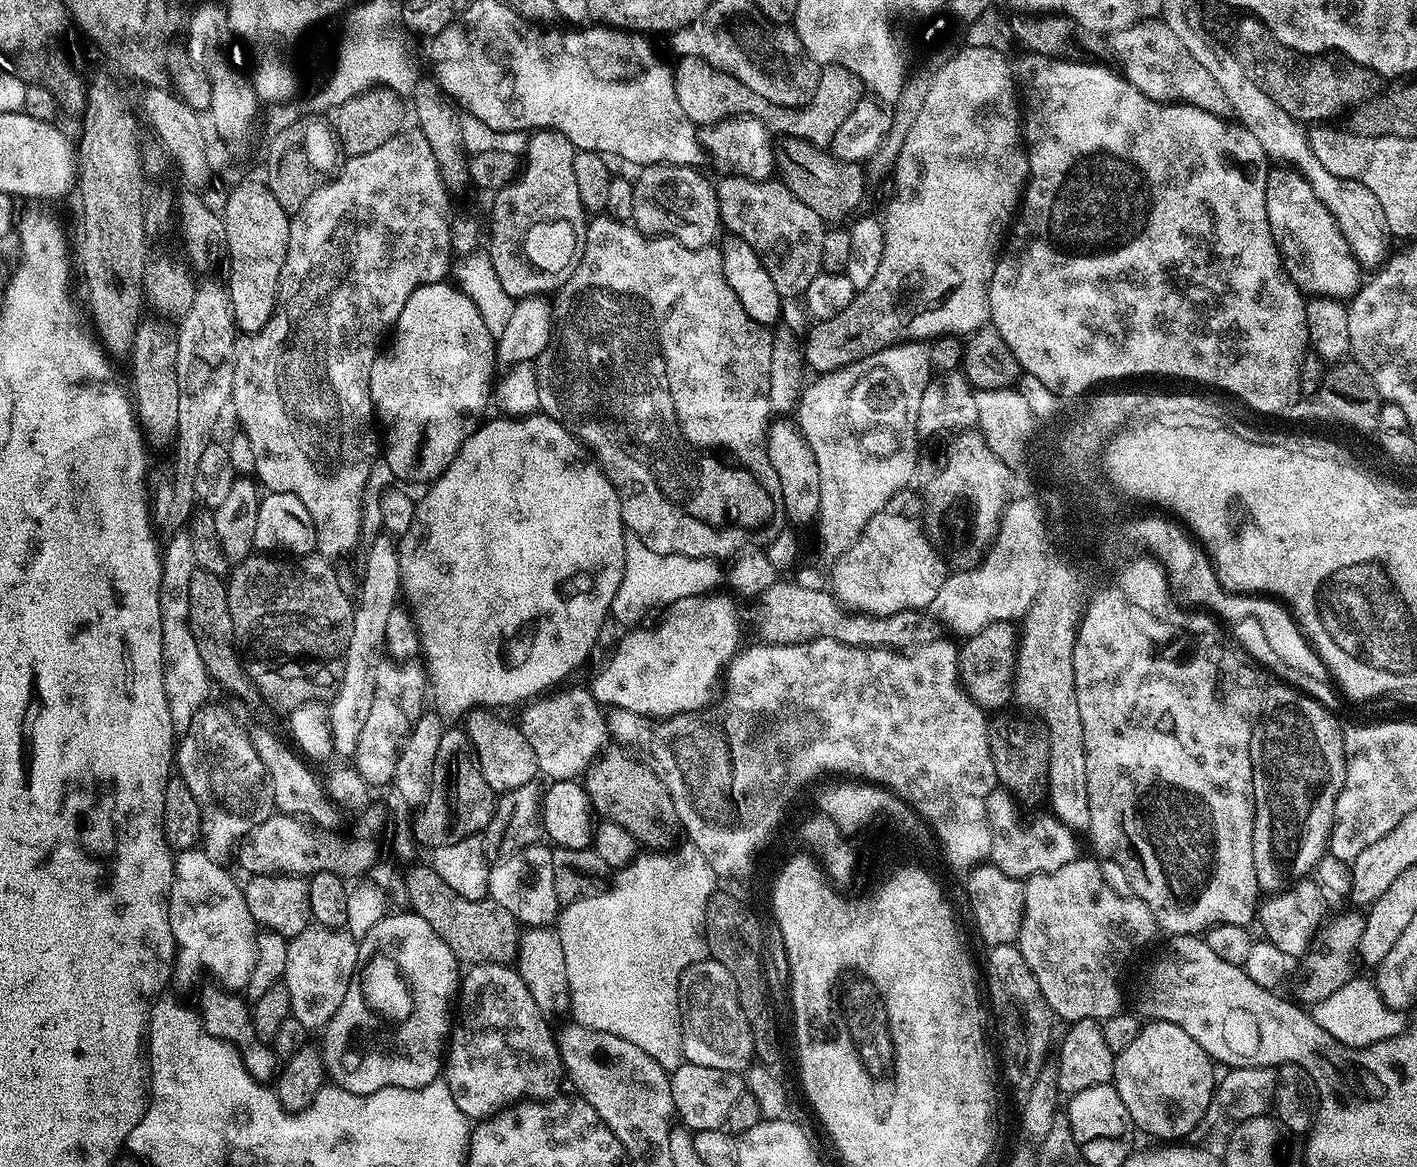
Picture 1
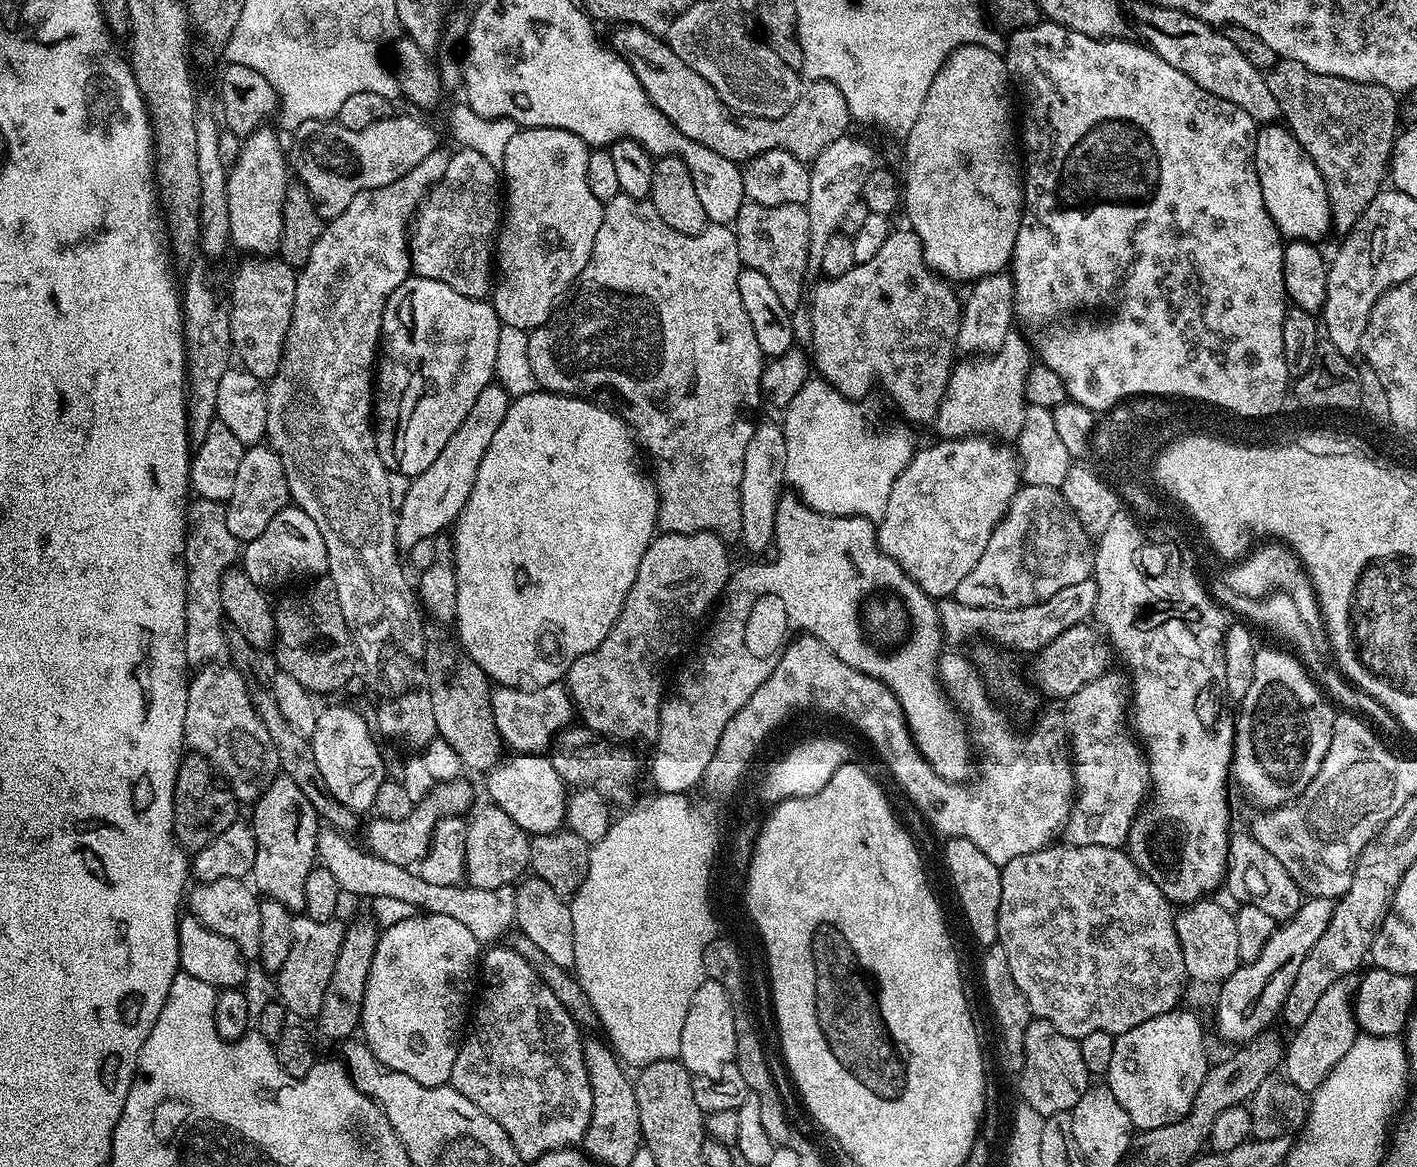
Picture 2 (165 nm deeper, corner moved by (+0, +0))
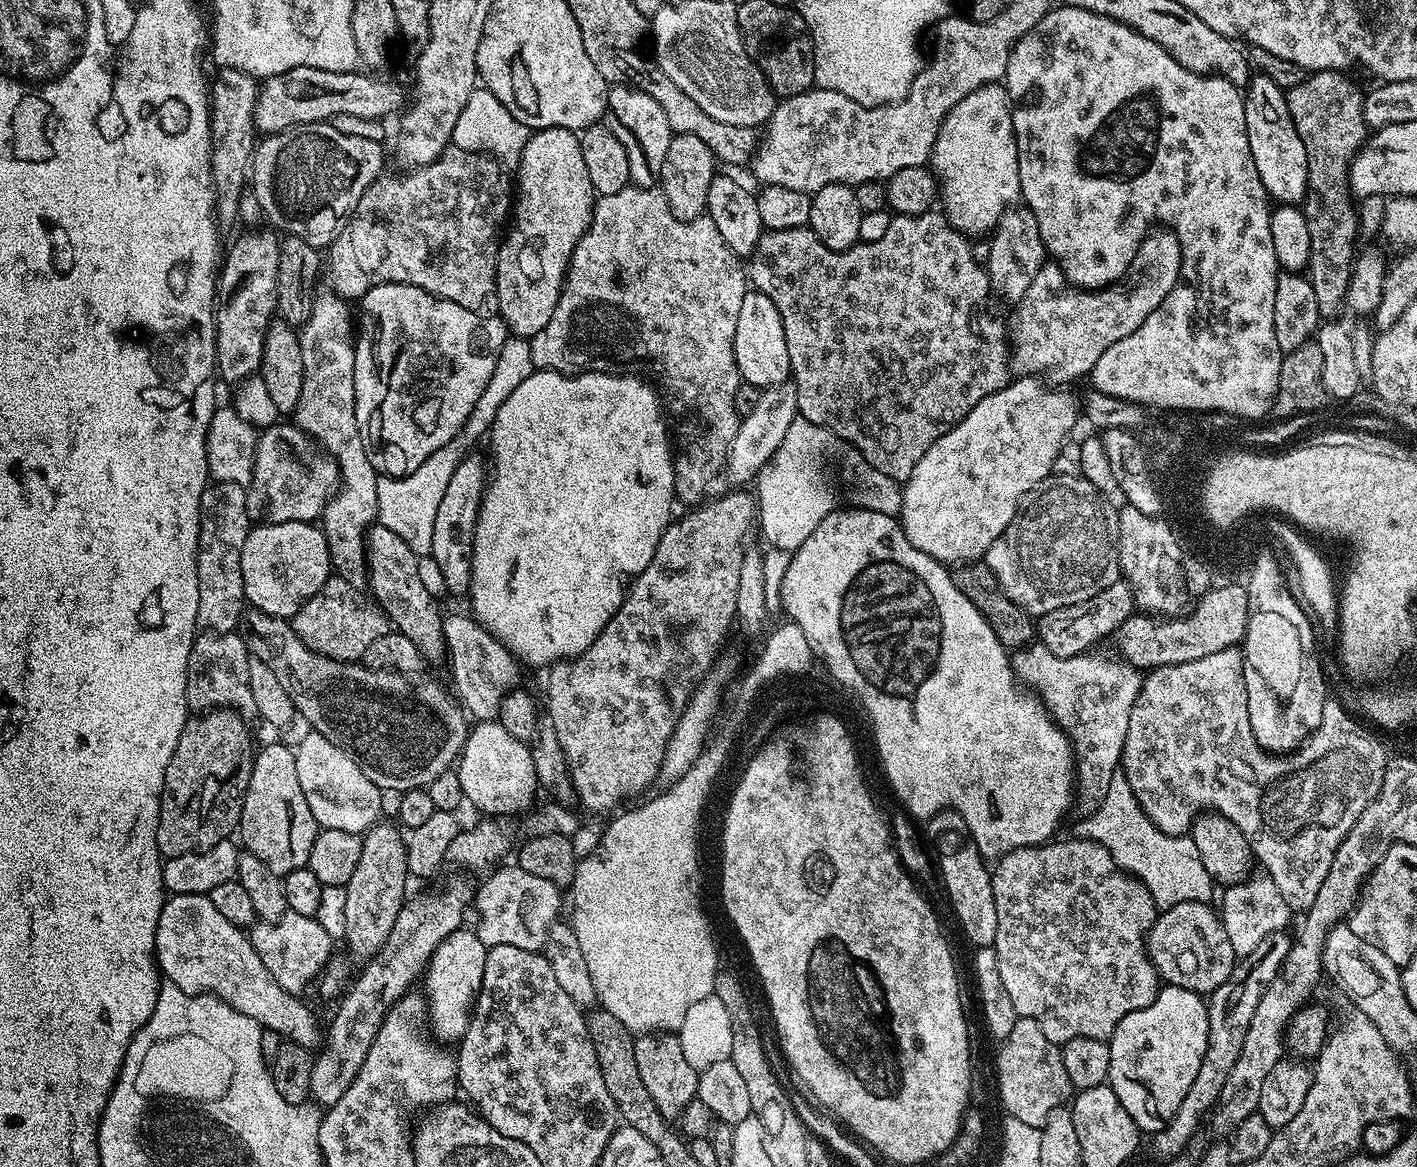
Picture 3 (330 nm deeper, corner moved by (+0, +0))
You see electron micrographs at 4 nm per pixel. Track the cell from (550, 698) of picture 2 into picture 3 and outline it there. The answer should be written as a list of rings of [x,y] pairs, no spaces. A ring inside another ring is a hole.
[[[467,613],[445,617],[444,642],[454,680],[453,689],[465,711],[478,722],[497,719],[503,695],[519,685],[520,666],[514,654]]]

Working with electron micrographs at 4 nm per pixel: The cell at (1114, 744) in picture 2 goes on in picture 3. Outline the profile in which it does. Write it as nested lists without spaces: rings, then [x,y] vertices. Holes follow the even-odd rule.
[[[1239,647],[1218,650],[1218,654],[1210,654],[1207,658],[1198,658],[1198,662],[1182,662],[1161,668],[1153,668],[1144,676],[1144,685],[1140,687],[1138,698],[1134,702],[1134,710],[1130,714],[1130,730],[1126,730],[1126,742],[1122,757],[1122,771],[1130,784],[1138,806],[1148,815],[1151,823],[1168,835],[1182,836],[1191,829],[1193,820],[1205,810],[1215,810],[1221,816],[1230,818],[1238,830],[1252,847],[1252,854],[1257,865],[1278,886],[1278,894],[1286,901],[1286,906],[1293,914],[1307,913],[1310,906],[1314,906],[1314,898],[1318,898],[1318,890],[1322,890],[1322,882],[1326,882],[1326,874],[1330,874],[1330,862],[1334,862],[1334,854],[1338,846],[1346,838],[1348,831],[1358,822],[1362,810],[1378,794],[1382,786],[1386,755],[1384,748],[1367,732],[1365,725],[1343,703],[1332,698],[1325,699],[1320,725],[1305,738],[1293,752],[1273,754],[1266,751],[1254,738],[1254,730],[1250,730],[1248,717],[1248,699],[1246,698],[1246,682],[1244,681],[1244,654]]]

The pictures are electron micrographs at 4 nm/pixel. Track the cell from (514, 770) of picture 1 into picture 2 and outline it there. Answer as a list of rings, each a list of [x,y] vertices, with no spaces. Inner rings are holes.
[[[431,627],[424,628],[423,683],[430,694],[437,722],[436,735],[454,746],[454,754],[458,754],[465,769],[487,773],[502,759],[502,741],[491,712],[490,681],[487,674],[464,653],[457,637],[447,627]]]

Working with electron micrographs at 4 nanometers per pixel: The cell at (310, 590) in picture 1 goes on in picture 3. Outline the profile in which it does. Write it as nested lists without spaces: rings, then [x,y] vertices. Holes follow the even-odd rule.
[[[332,574],[324,586],[305,602],[290,619],[292,628],[310,650],[335,660],[363,661],[366,650],[382,633],[380,623],[385,623],[384,609],[359,592],[353,581]]]

